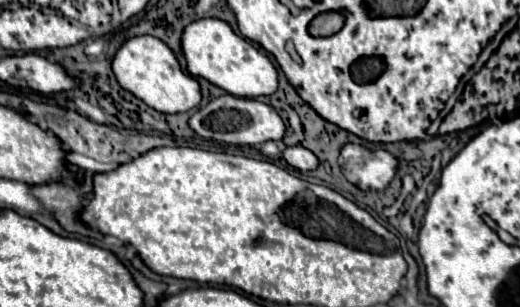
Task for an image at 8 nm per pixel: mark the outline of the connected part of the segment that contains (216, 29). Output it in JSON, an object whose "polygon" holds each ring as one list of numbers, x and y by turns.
{"polygon":[[202,18,184,28,182,34,184,58,192,76,202,76,218,88,242,98,270,96,278,90,278,72,270,58,256,50,248,40,234,34,228,22,218,18]]}

